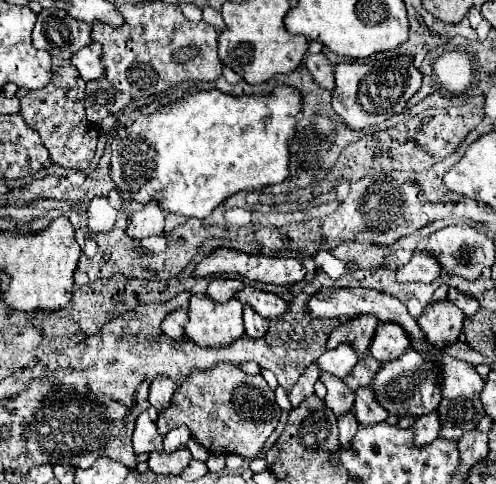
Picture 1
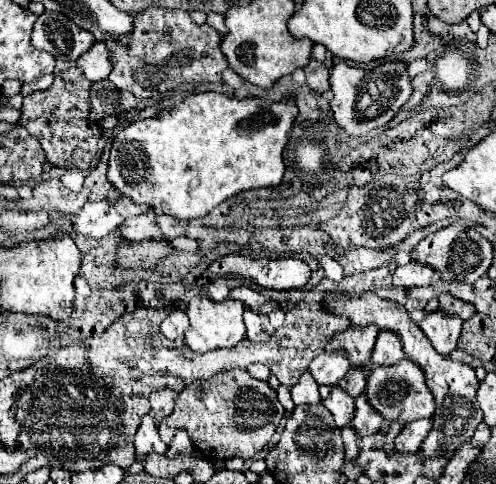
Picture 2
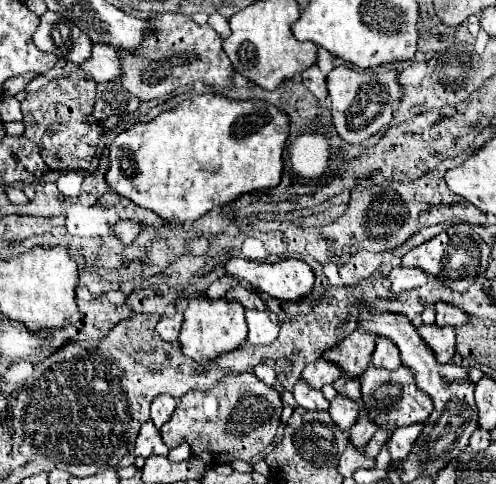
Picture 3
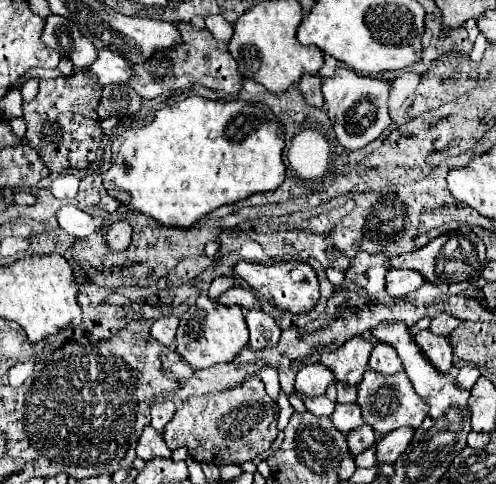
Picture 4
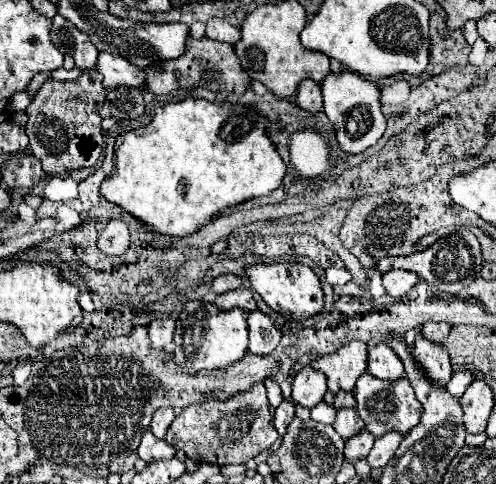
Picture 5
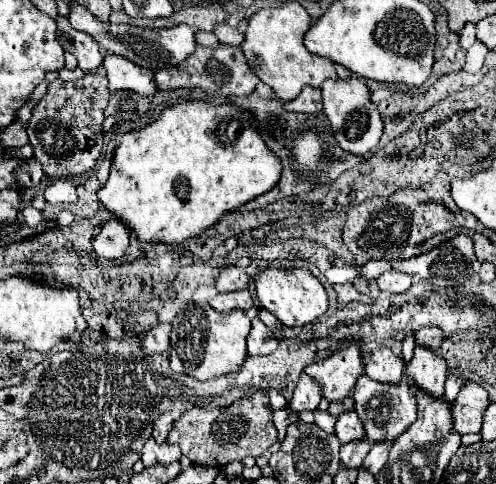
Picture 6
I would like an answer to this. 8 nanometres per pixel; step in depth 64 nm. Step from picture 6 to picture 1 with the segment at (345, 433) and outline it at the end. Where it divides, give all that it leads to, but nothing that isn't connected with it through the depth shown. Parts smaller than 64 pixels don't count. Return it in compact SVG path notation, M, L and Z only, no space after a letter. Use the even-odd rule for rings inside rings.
M320 376L320 382L326 386L328 394L324 398L326 406L336 412L336 416L352 410L354 406L354 392L344 384L344 380L336 376Z

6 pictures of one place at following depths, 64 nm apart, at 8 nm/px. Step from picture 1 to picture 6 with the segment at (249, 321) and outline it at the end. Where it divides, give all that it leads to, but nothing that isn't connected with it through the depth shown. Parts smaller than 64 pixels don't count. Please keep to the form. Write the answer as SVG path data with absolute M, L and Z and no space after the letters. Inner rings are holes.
M260 318L252 320L252 330L248 334L248 354L252 356L262 356L270 354L278 348L278 340L270 328Z

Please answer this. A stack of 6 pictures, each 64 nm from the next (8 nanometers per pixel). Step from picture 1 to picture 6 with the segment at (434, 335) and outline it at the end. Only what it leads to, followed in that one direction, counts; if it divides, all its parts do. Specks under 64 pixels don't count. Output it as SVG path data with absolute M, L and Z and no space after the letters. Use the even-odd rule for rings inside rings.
M416 346L414 348L414 358L406 364L408 378L412 380L410 384L420 386L432 396L442 396L444 394L444 382L448 374L446 360L432 352L428 346Z

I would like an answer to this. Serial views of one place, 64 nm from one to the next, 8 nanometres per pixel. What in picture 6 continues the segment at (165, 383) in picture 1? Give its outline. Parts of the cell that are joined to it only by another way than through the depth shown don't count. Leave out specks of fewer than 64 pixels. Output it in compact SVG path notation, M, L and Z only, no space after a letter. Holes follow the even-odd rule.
M164 412L164 414L160 414L160 416L154 420L152 438L154 438L156 442L164 442L166 436L168 436L168 432L170 432L170 428L172 428L172 424L174 424L174 416L172 416L172 412Z

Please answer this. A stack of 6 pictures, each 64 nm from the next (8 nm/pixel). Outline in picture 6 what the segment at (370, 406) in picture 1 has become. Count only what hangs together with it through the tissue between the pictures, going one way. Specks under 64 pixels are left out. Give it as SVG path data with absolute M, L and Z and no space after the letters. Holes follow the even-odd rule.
M368 438L356 440L352 444L342 444L342 448L340 448L342 466L346 466L346 468L360 468L364 458L366 458L366 454L370 452L370 446L372 444L368 444Z

